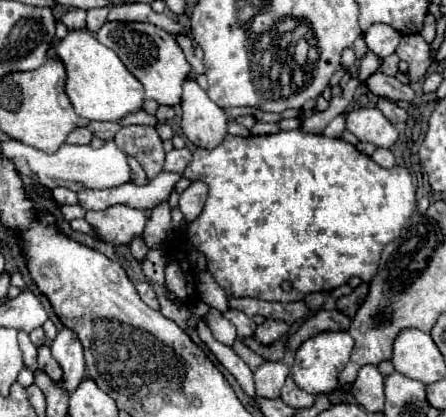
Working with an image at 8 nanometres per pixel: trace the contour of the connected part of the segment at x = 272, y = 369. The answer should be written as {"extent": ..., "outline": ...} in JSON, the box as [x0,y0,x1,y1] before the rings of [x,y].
{"extent":[255,361,289,399],"outline":[[[265,361],[255,371],[255,393],[263,399],[279,399],[281,387],[289,375],[289,367],[285,363]]]}

